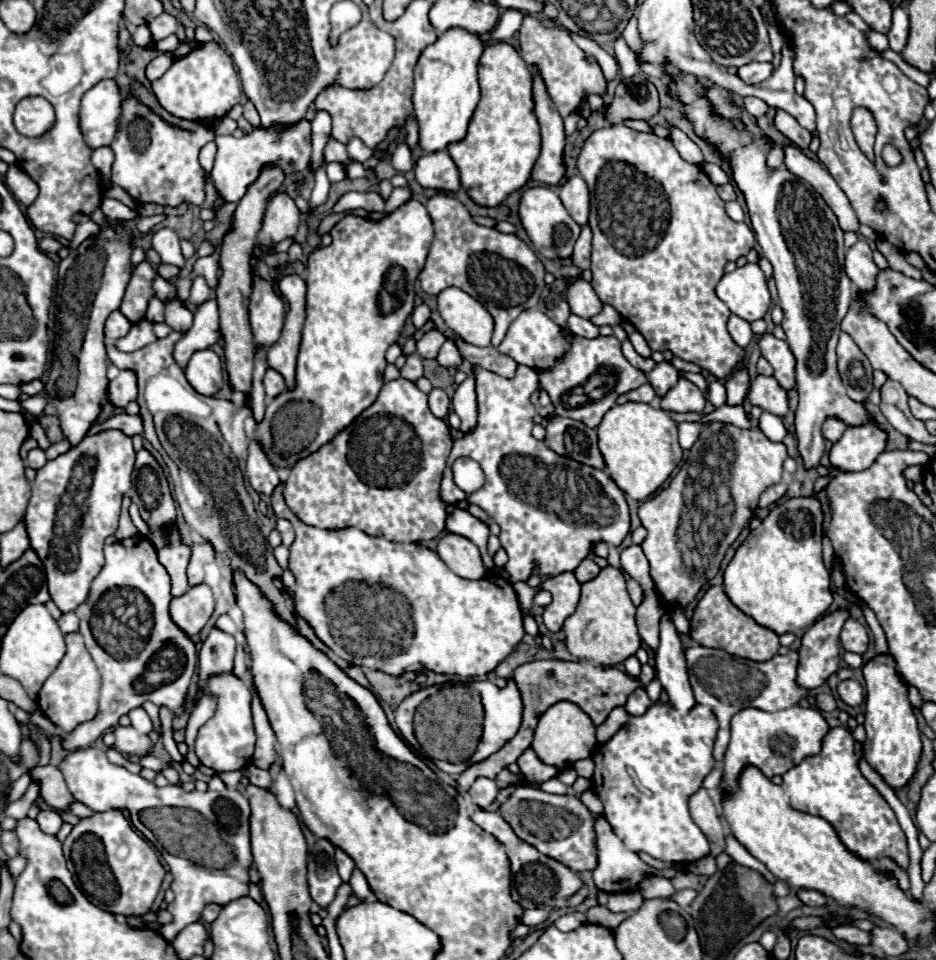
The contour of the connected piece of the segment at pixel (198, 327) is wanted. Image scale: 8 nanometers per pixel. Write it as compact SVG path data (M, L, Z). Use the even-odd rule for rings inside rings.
M208 300L202 306L198 306L194 314L192 328L178 340L174 346L174 360L180 368L186 368L190 356L200 348L210 348L220 338L220 326L218 326L218 306L216 300Z

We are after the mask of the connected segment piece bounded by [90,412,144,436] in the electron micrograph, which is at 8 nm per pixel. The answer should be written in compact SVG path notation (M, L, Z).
M122 412L122 414L116 414L116 416L112 416L110 420L106 420L102 424L94 424L94 428L90 428L90 432L100 432L102 428L118 428L118 430L126 432L128 436L134 436L134 434L144 432L144 422L138 414L130 416L130 414Z

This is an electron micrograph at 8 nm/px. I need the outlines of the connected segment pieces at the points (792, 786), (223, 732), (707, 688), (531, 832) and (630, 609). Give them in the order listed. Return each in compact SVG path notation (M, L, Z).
M832 728L822 740L820 754L802 760L802 764L788 770L782 780L782 790L786 792L792 808L828 820L840 834L846 848L858 852L856 856L864 860L890 856L902 868L908 868L906 834L900 828L894 810L860 774L854 760L854 738L846 728Z
M224 672L210 676L208 680L202 682L202 692L206 696L212 696L216 700L216 712L214 716L198 730L196 736L196 756L204 766L214 768L216 772L224 770L242 770L250 764L252 754L254 754L254 744L256 744L256 732L252 724L252 694L248 686L234 676L234 672Z
M692 644L686 648L688 676L696 696L696 702L708 706L718 718L718 734L714 744L714 758L718 764L724 760L724 752L728 746L728 722L730 718L744 708L758 708L766 712L776 712L798 704L806 692L796 686L796 668L798 668L798 652L790 650L786 656L774 656L766 662L752 662L746 658L732 656L724 650L706 648L702 644Z
M516 786L510 798L500 806L500 816L510 824L514 834L534 846L538 852L558 860L560 864L582 872L594 870L596 852L594 852L594 828L592 812L578 800L574 794L556 796L546 794L532 786Z
M606 566L594 580L582 586L578 608L564 622L566 646L576 660L586 660L596 666L618 666L626 658L634 656L642 646L636 628L636 606L626 592L626 580L622 570Z

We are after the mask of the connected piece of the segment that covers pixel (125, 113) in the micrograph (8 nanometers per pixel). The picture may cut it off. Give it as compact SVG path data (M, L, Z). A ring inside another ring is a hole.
M130 94L122 100L118 132L110 144L114 152L110 180L122 186L140 204L180 206L182 202L188 202L200 206L206 198L204 188L210 174L200 166L198 154L210 140L214 140L212 128L190 132L180 126L168 124L146 104L142 104L134 94Z

